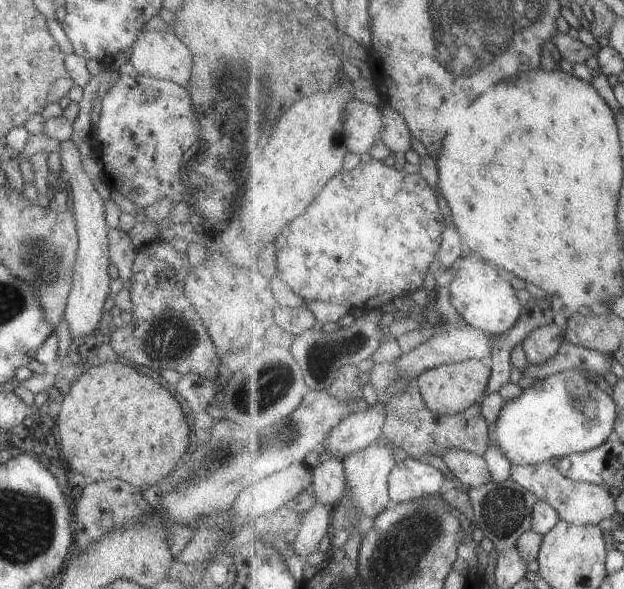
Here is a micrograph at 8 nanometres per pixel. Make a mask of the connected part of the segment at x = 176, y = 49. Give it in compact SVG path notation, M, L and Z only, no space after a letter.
M172 31L141 32L132 44L130 63L139 75L163 79L187 88L191 80L191 50Z

